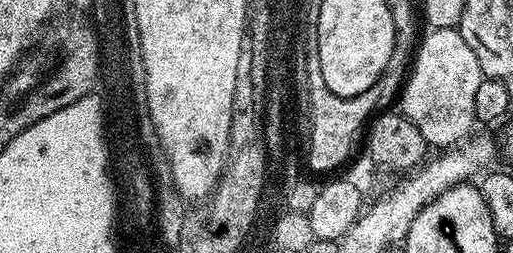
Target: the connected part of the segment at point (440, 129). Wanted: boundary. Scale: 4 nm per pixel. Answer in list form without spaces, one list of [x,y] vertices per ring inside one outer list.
[[[458,28],[431,29],[428,34],[424,41],[422,38],[418,42],[409,76],[401,90],[401,112],[421,131],[428,146],[454,147],[476,128],[477,111],[473,102],[477,99],[477,87],[481,87],[485,78],[477,55],[461,39]]]

